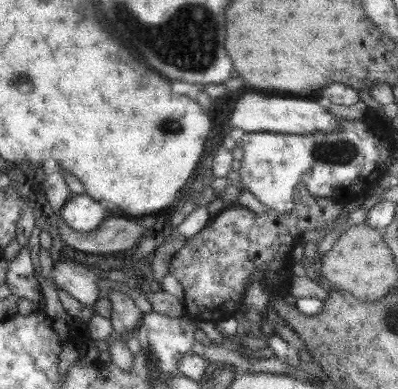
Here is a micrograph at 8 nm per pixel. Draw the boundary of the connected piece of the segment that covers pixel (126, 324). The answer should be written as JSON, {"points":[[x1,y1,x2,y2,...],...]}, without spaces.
{"points":[[106,290,105,293,111,304,109,321,113,331,120,335,127,335,128,331,133,332,143,313,134,305,130,297,111,290]]}

